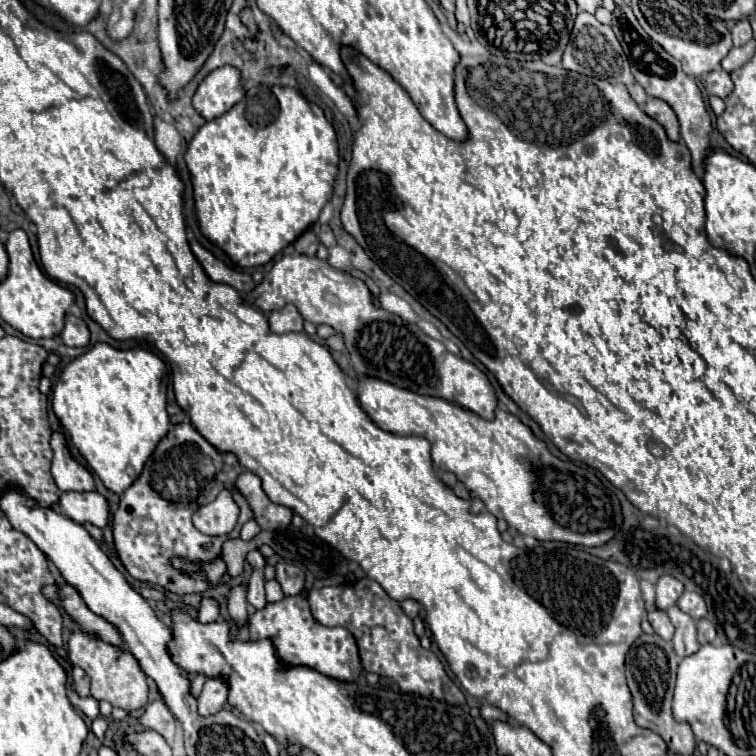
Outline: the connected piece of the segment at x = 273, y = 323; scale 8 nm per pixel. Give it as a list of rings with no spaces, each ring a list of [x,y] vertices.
[[[284,305],[282,309],[272,311],[268,317],[268,323],[270,323],[270,329],[276,333],[304,331],[304,319],[294,305]]]

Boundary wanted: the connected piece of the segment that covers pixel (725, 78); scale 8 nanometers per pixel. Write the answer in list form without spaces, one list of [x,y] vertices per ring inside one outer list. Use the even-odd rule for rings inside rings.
[[[714,69],[706,77],[706,91],[720,99],[726,99],[732,93],[732,79],[724,69]]]

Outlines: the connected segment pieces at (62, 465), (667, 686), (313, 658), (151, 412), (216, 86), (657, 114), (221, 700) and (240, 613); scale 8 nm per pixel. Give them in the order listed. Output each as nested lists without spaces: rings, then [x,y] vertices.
[[[52,433],[50,445],[54,449],[52,459],[52,475],[60,491],[94,491],[94,479],[80,463],[74,461],[70,451],[66,449],[66,441],[62,433]]]
[[[640,635],[626,655],[626,681],[634,703],[634,721],[638,727],[658,733],[670,751],[678,755],[692,755],[696,749],[696,737],[688,723],[676,723],[672,717],[672,693],[678,669],[678,657],[672,643],[660,639],[658,635]]]
[[[304,595],[284,597],[280,603],[268,603],[264,609],[254,611],[250,619],[250,639],[272,639],[272,643],[276,643],[276,653],[284,659],[284,663],[304,663],[306,667],[316,667],[316,671],[332,679],[352,681],[362,669],[352,633],[344,631],[344,627],[320,627],[320,623],[312,619]]]
[[[96,343],[78,359],[70,361],[52,390],[52,411],[68,431],[72,445],[86,459],[88,467],[102,479],[106,489],[120,495],[142,473],[144,463],[154,453],[160,439],[166,437],[170,419],[167,413],[168,369],[160,357],[146,349],[114,349],[108,343]]]
[[[232,65],[214,69],[198,87],[194,107],[204,119],[216,119],[244,97],[240,71]]]
[[[650,97],[644,105],[644,113],[650,115],[652,119],[656,119],[668,133],[668,137],[672,141],[678,141],[680,139],[680,125],[678,125],[678,117],[674,113],[674,109],[662,101],[662,99],[656,99],[656,97]]]
[[[206,679],[202,695],[198,697],[198,713],[202,717],[214,715],[226,705],[228,687],[224,687],[224,679]]]
[[[238,585],[232,589],[230,593],[230,599],[228,599],[228,611],[234,619],[236,625],[242,625],[248,617],[248,601],[246,601],[246,591],[248,587],[246,585]]]

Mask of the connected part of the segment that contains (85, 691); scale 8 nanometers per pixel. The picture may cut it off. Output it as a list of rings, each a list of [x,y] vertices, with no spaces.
[[[74,667],[72,669],[72,679],[76,683],[76,691],[80,697],[88,697],[90,695],[90,679],[88,675],[80,669],[80,667]]]

